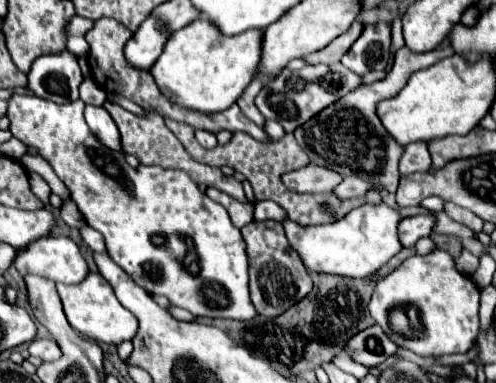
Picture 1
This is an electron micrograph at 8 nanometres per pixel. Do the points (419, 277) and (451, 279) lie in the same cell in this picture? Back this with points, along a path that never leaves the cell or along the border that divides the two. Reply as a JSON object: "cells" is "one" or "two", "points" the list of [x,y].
{"cells":"one","points":[[432,279]]}

